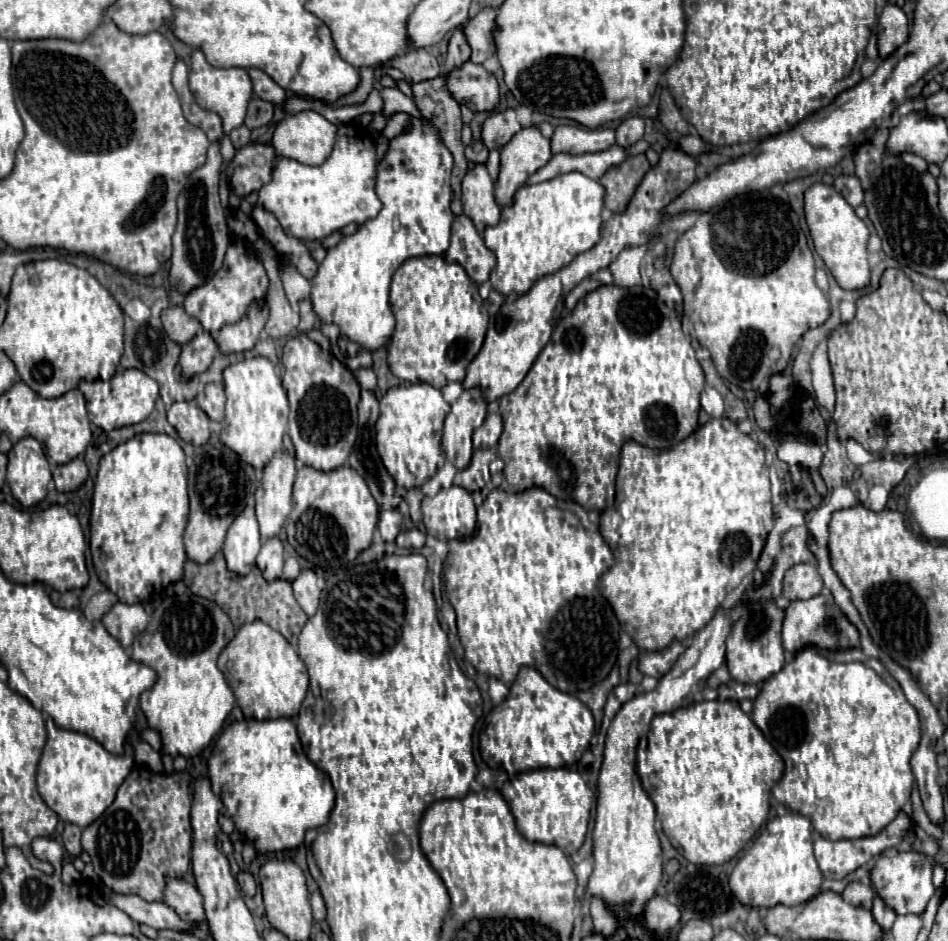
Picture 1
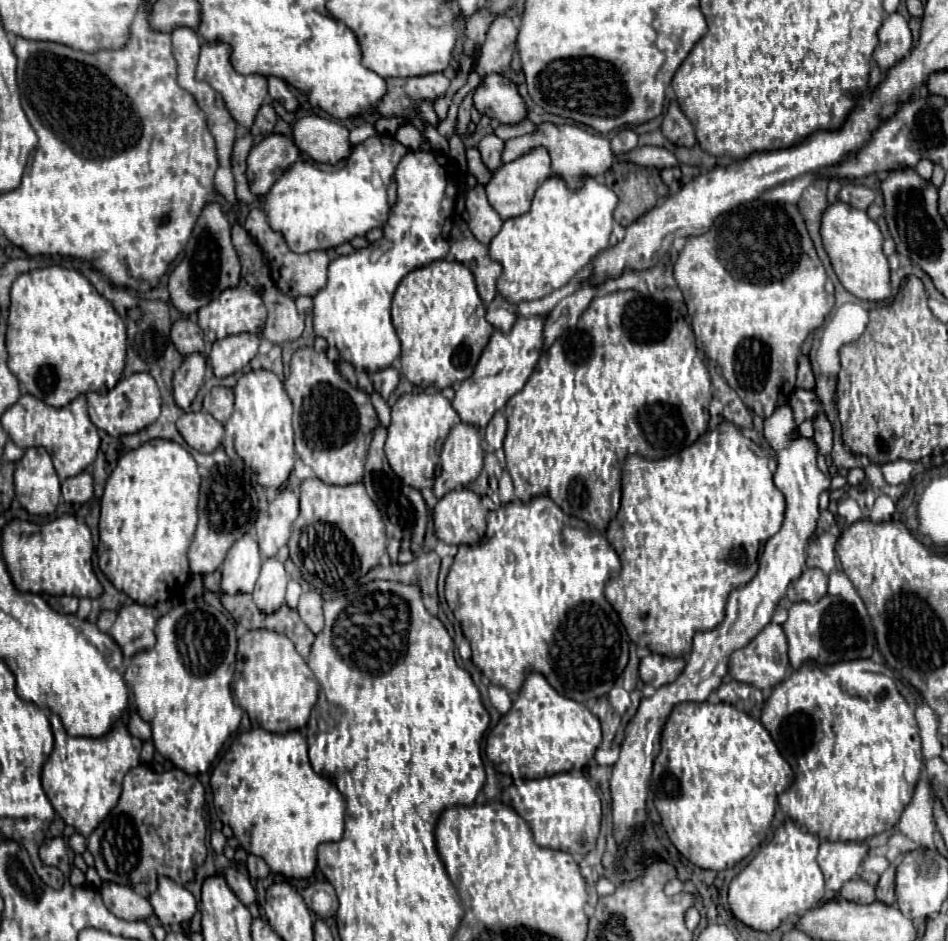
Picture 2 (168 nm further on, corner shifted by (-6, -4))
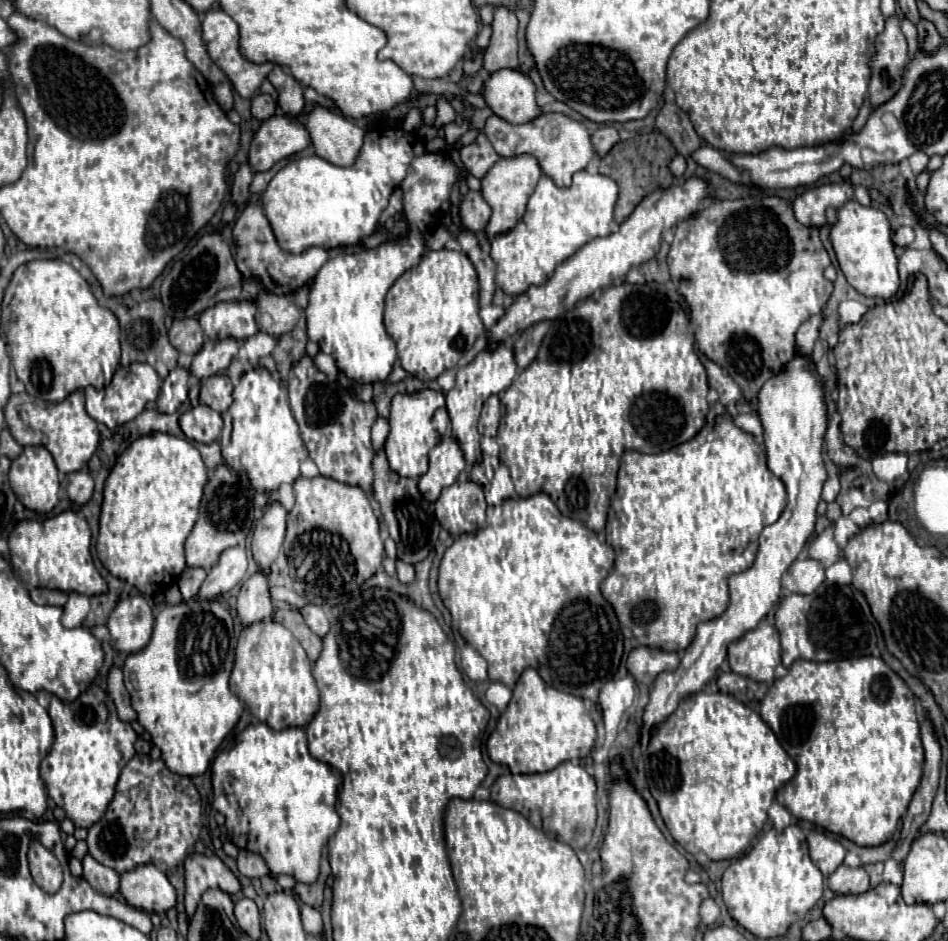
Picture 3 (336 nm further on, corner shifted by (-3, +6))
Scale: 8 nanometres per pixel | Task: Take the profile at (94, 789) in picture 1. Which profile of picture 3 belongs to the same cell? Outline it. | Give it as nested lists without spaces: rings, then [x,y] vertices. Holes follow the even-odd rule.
[[[97,685],[87,689],[87,693],[73,703],[63,703],[53,697],[49,715],[55,739],[41,761],[41,779],[45,781],[49,797],[67,813],[75,827],[89,829],[103,817],[113,799],[119,773],[135,755],[137,735],[129,723],[119,721],[115,703]]]

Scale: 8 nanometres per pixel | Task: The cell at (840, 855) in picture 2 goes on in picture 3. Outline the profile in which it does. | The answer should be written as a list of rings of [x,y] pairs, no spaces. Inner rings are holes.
[[[809,831],[807,843],[809,843],[811,859],[815,861],[815,865],[819,867],[819,871],[825,877],[829,877],[843,863],[845,855],[847,855],[845,847],[837,839],[833,839],[821,831]]]

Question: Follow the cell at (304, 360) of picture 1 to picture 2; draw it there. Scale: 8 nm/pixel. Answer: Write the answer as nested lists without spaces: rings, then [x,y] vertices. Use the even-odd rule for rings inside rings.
[[[312,347],[298,349],[292,355],[290,375],[284,381],[284,389],[294,405],[292,421],[298,457],[328,485],[360,483],[364,479],[364,463],[372,433],[378,427],[378,415],[370,397],[342,379],[326,353],[316,353]]]

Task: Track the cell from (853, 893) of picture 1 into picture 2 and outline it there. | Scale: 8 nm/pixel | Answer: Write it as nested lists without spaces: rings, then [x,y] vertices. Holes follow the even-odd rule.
[[[850,879],[842,885],[840,893],[838,893],[842,899],[846,901],[854,901],[854,903],[872,903],[876,899],[874,895],[874,887],[868,885],[866,881],[862,879]]]

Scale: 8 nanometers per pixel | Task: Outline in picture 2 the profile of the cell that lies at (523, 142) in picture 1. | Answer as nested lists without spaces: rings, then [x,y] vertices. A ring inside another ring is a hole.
[[[536,147],[532,149],[528,155],[522,155],[520,159],[498,167],[490,181],[486,183],[486,195],[488,195],[488,203],[494,207],[494,211],[502,217],[502,221],[510,219],[510,217],[518,217],[530,211],[530,203],[532,197],[536,193],[536,189],[550,177],[550,157],[548,151],[544,147]]]

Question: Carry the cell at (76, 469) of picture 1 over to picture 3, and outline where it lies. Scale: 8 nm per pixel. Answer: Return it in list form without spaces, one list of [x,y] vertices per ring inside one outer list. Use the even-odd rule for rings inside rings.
[[[75,471],[71,475],[63,475],[63,491],[73,503],[87,503],[93,495],[93,479],[89,477],[87,471]]]

